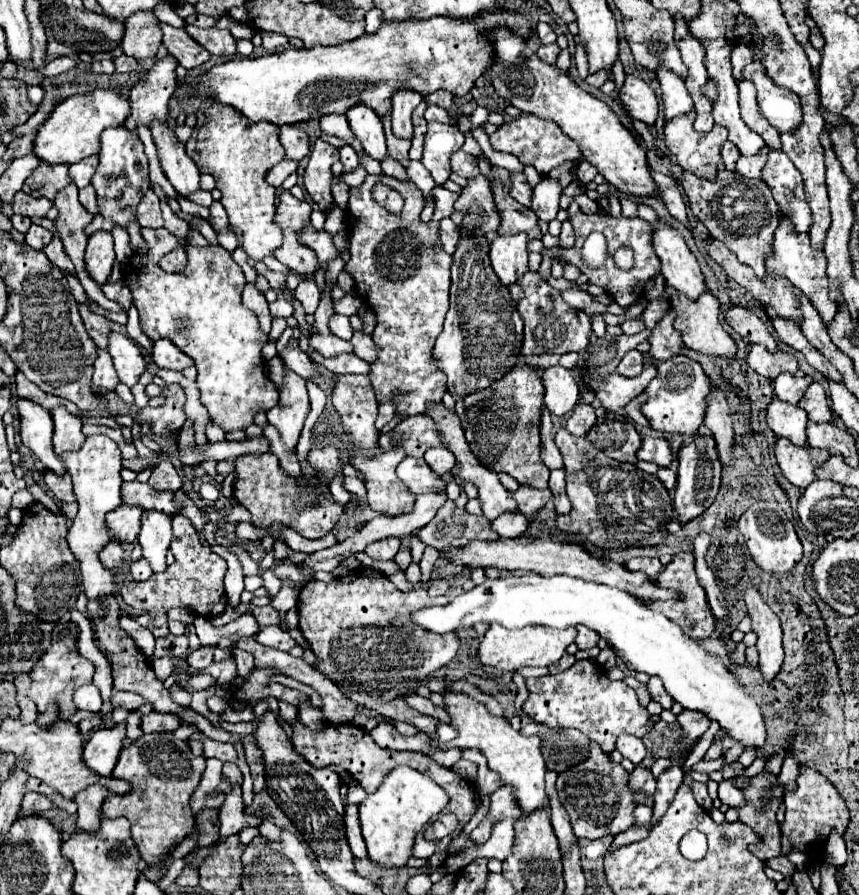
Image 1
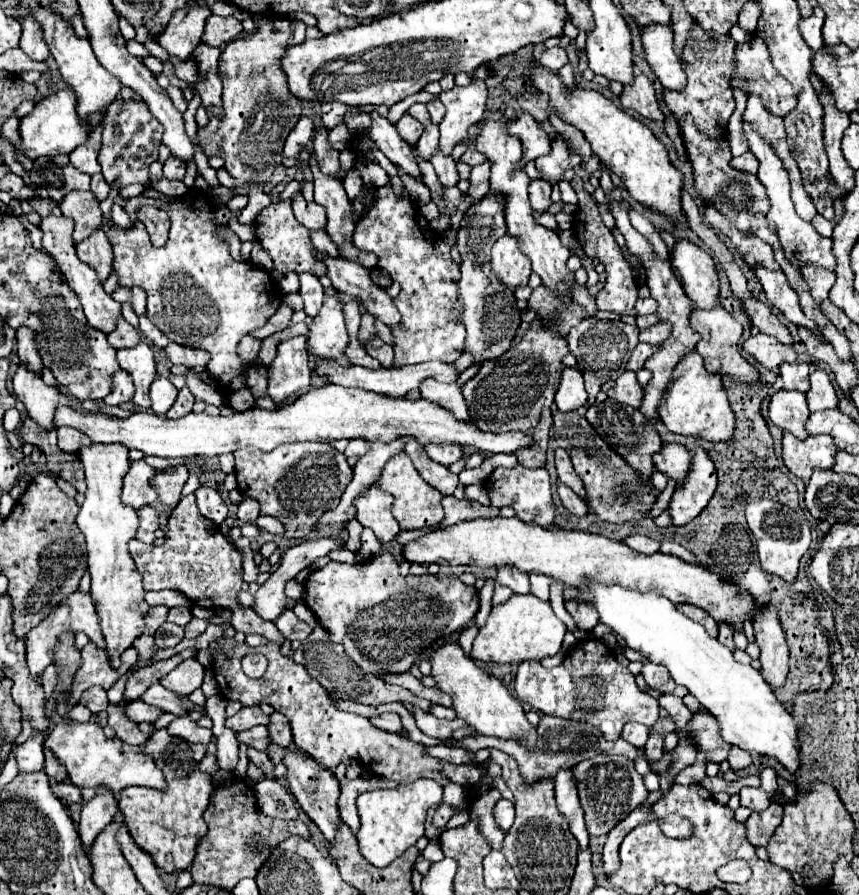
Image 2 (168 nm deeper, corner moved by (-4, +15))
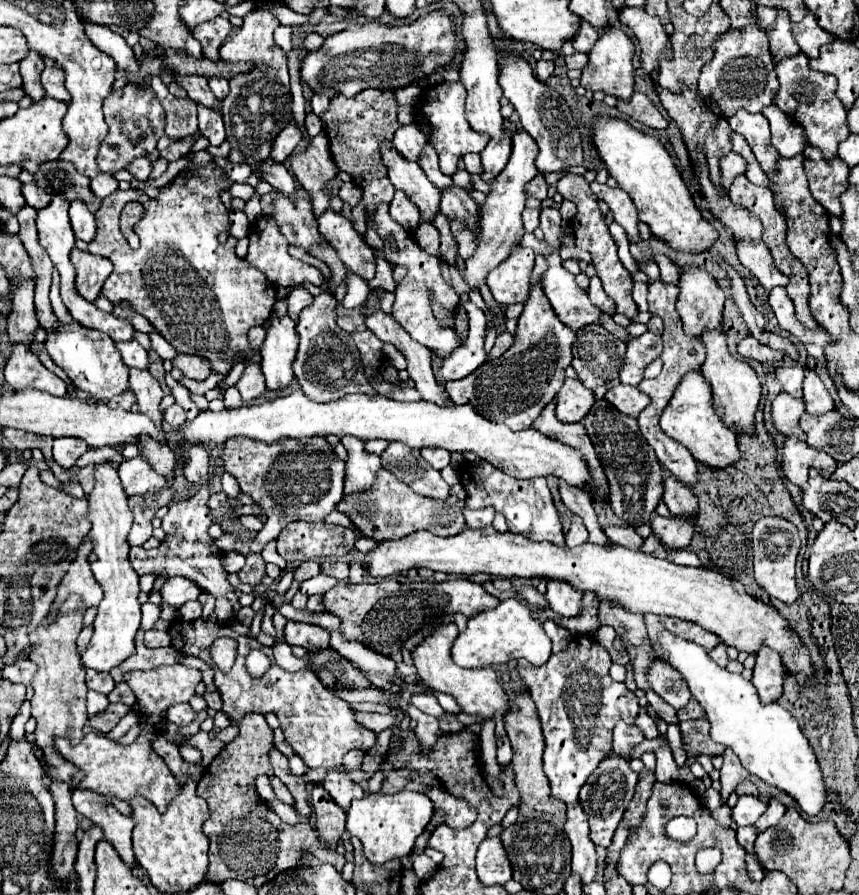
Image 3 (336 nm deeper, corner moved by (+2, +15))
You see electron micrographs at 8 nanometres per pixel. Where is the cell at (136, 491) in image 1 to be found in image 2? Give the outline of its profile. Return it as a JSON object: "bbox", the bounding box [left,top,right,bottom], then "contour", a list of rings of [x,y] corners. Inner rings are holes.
{"bbox":[197,486,227,526],"contour":[[[199,486],[197,488],[197,502],[199,502],[199,510],[201,510],[201,514],[205,518],[215,522],[217,526],[221,526],[225,522],[225,518],[227,518],[227,506],[225,506],[225,502],[219,496],[217,490]]]}

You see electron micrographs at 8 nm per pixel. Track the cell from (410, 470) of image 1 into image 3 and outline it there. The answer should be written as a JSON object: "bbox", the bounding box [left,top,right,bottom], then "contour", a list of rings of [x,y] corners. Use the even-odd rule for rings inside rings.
{"bbox":[381,442,451,500],"contour":[[[391,442],[387,450],[381,454],[383,468],[391,470],[395,476],[399,476],[405,484],[415,488],[417,494],[427,498],[441,498],[445,500],[449,496],[451,486],[441,478],[441,474],[431,468],[419,452],[413,452],[403,442]]]}

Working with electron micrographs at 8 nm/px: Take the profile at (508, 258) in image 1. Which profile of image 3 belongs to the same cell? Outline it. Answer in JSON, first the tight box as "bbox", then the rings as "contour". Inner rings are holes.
{"bbox":[487,246,533,304],"contour":[[[515,246],[507,260],[503,260],[487,276],[487,286],[499,304],[525,302],[529,296],[529,274],[533,270],[533,250]]]}

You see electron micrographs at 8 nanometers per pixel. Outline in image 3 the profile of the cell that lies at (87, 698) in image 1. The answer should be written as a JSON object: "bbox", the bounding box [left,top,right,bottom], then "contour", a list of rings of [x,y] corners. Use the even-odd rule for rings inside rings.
{"bbox":[87,690,107,716],"contour":[[[89,690],[87,692],[87,714],[89,716],[97,716],[99,712],[103,712],[107,708],[107,696],[105,694],[99,694],[99,692],[93,692]]]}

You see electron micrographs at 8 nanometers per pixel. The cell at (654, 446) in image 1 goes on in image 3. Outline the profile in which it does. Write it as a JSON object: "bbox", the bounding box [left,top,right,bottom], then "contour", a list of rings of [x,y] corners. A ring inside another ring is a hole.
{"bbox":[663,474,697,516],"contour":[[[671,474],[663,480],[663,502],[673,516],[691,516],[697,514],[697,496],[687,484],[679,484]]]}

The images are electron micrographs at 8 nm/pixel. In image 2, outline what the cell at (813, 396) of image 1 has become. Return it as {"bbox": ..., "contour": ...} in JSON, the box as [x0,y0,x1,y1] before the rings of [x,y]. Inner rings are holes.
{"bbox":[807,368,837,412],"contour":[[[815,368],[809,376],[809,384],[811,384],[811,388],[807,392],[807,404],[809,404],[811,412],[837,408],[837,394],[835,394],[835,388],[825,370]]]}

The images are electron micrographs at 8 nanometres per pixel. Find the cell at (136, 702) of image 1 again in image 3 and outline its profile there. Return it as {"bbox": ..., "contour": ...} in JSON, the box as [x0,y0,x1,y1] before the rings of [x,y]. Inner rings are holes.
{"bbox":[167,702,195,726],"contour":[[[187,702],[183,704],[173,704],[173,708],[167,708],[167,720],[175,722],[177,726],[185,726],[195,718],[195,712]]]}

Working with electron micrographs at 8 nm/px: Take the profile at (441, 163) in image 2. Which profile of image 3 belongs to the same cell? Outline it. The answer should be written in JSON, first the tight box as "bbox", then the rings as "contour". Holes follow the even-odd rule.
{"bbox":[441,184,479,230],"contour":[[[451,184],[441,192],[441,212],[447,218],[457,218],[461,220],[469,230],[477,230],[477,220],[479,220],[479,204],[475,204],[469,194],[461,188]]]}

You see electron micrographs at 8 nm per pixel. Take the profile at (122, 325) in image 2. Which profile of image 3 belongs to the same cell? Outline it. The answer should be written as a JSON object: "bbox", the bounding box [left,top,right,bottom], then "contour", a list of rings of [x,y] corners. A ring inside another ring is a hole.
{"bbox":[115,340,147,368],"contour":[[[127,340],[127,342],[115,342],[117,350],[121,352],[121,358],[127,366],[135,368],[147,368],[147,350],[137,342],[137,340]]]}

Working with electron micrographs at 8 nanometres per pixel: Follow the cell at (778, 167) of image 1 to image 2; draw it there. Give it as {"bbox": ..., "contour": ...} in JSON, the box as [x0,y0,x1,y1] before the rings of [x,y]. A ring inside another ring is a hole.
{"bbox":[811,214,833,238],"contour":[[[817,214],[813,220],[811,220],[811,224],[817,228],[817,232],[821,234],[821,236],[825,236],[825,238],[831,238],[831,232],[833,232],[833,222],[829,222],[829,220],[825,220],[821,214]]]}

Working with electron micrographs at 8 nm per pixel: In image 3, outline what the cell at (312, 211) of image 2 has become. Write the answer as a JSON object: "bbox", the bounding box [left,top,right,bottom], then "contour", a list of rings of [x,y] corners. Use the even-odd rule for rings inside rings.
{"bbox":[259,162,297,196],"contour":[[[263,162],[259,166],[263,170],[263,180],[267,180],[277,192],[285,194],[285,196],[293,196],[295,190],[297,190],[297,184],[295,184],[295,178],[291,176],[291,172],[283,166],[283,164],[277,164],[277,162]]]}

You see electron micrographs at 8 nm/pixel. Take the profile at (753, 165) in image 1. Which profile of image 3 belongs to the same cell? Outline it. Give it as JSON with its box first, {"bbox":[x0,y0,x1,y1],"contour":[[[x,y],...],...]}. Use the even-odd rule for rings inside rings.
{"bbox":[721,152,747,190],"contour":[[[729,152],[727,156],[721,158],[721,182],[725,190],[729,190],[735,176],[741,176],[745,172],[747,172],[747,162],[739,154]]]}

